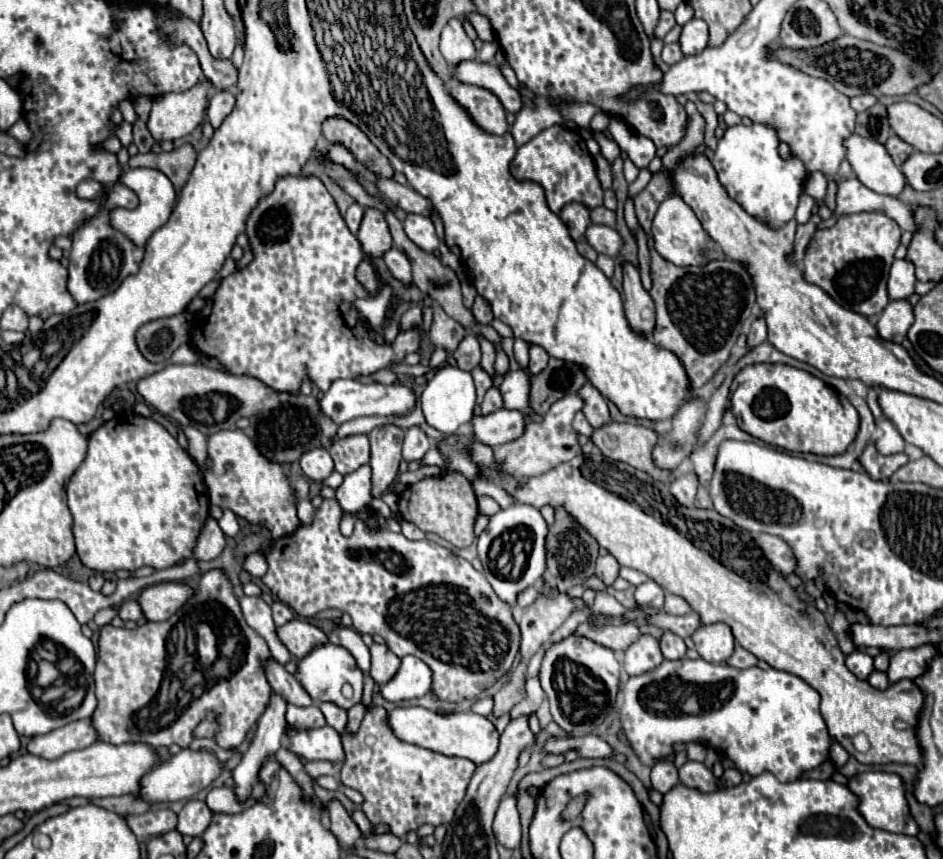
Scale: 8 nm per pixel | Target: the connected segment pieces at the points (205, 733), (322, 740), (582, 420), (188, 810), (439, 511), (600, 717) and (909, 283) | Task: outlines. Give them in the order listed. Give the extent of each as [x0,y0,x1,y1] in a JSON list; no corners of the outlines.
[[194,713,216,739],[288,725,344,761],[572,411,592,437],[178,801,212,837],[398,473,478,547],[540,635,620,735],[888,259,914,299]]

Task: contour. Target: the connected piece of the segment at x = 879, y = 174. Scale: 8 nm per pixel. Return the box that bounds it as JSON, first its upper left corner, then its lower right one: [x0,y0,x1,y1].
[846,135,908,197]

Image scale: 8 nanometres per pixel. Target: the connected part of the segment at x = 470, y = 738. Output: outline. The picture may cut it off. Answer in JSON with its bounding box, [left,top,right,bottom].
[388,707,500,765]

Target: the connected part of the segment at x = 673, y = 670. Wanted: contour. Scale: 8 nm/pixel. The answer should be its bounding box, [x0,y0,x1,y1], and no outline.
[620,659,832,781]

